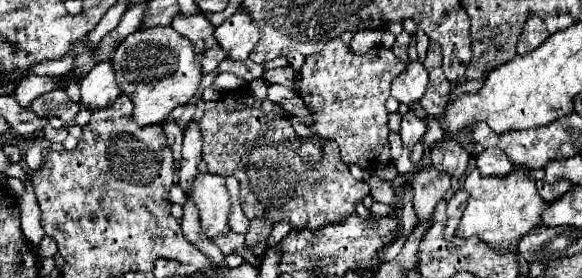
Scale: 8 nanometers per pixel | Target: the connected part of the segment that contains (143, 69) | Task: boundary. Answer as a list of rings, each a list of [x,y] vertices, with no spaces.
[[[151,27],[151,29],[139,29],[131,35],[127,35],[115,49],[115,55],[111,57],[111,65],[113,65],[113,73],[115,79],[119,83],[121,93],[129,95],[129,99],[133,101],[133,121],[141,127],[145,125],[159,125],[163,123],[171,111],[177,105],[189,103],[189,99],[195,95],[195,91],[199,89],[201,83],[201,65],[193,55],[193,47],[191,43],[181,37],[177,31],[173,31],[171,27]]]

